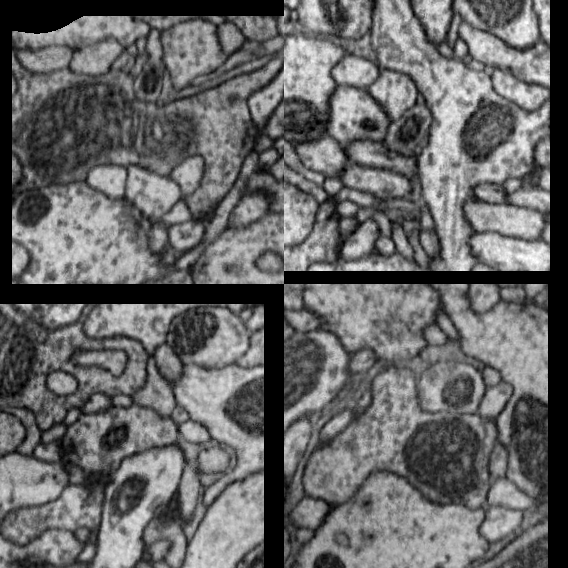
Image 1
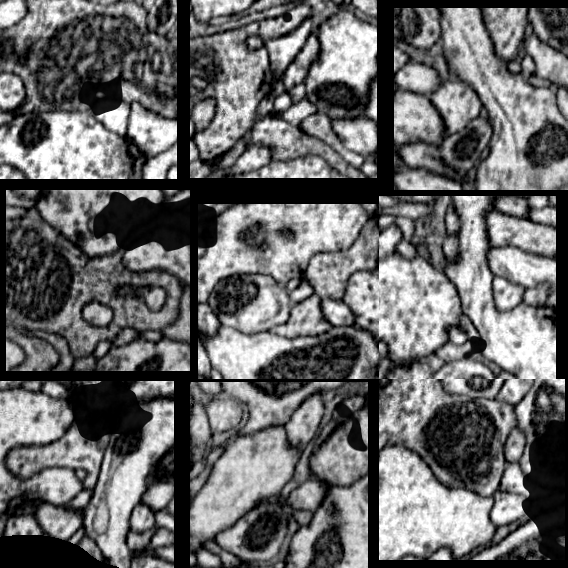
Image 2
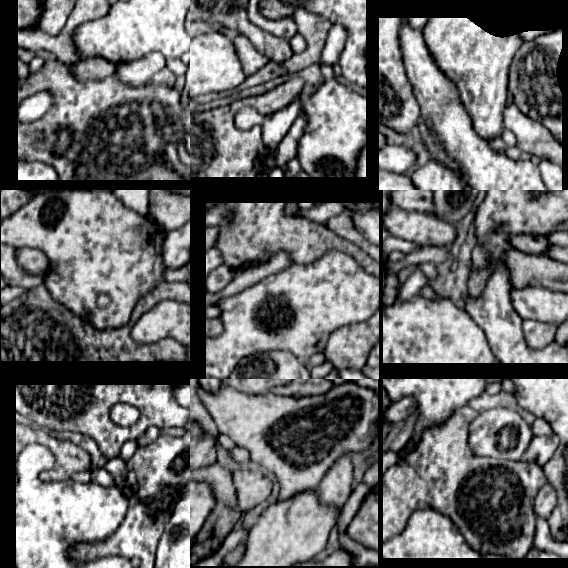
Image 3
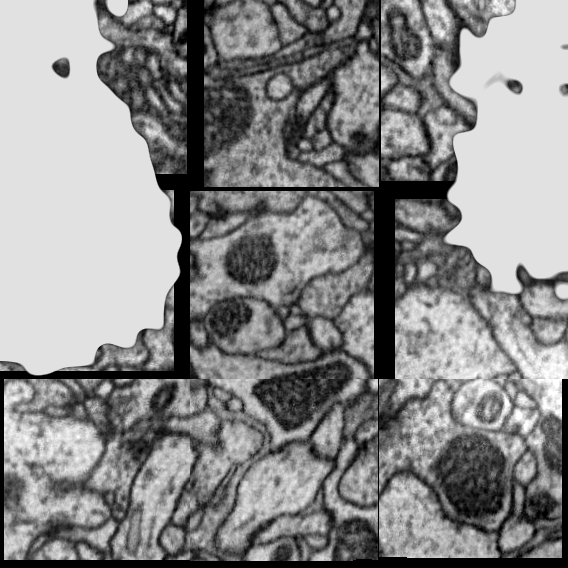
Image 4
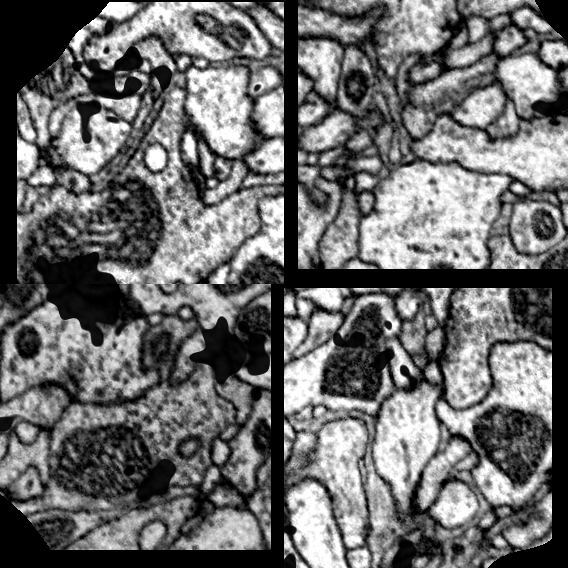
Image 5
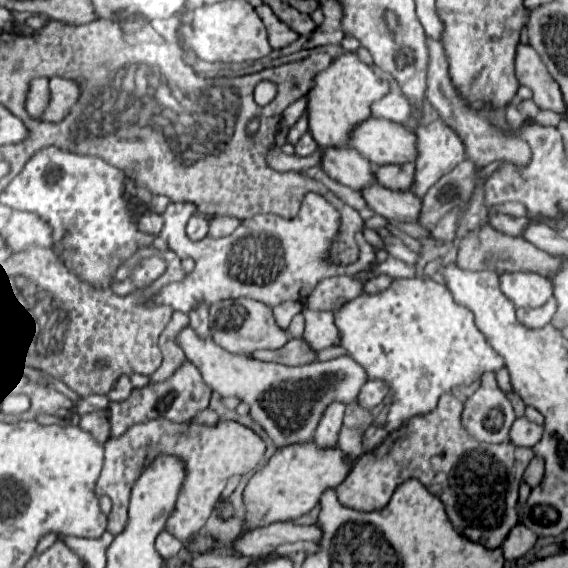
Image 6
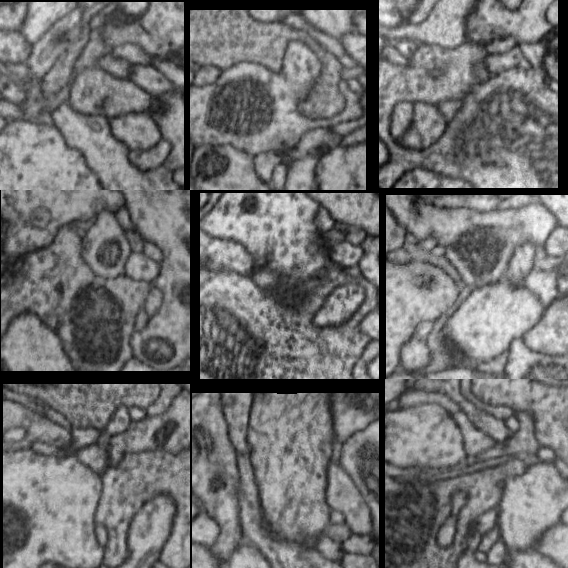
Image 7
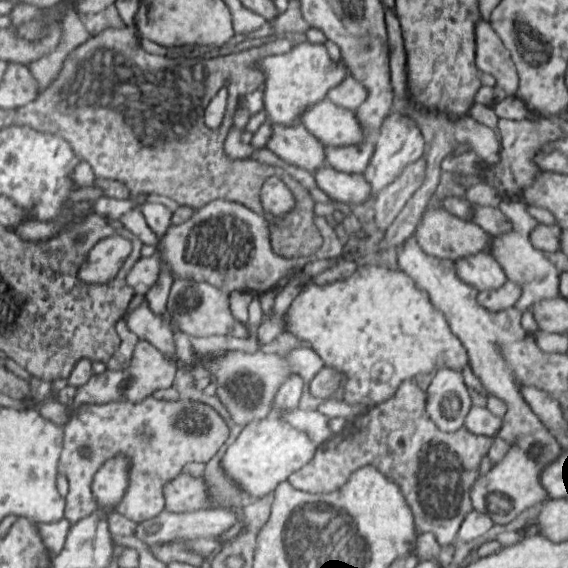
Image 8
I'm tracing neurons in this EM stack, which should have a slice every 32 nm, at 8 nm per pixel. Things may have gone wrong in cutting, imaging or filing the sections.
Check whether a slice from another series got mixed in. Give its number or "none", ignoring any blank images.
none

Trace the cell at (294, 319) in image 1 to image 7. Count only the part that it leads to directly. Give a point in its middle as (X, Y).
(301, 183)

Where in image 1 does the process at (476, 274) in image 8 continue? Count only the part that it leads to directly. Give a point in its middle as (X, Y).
(534, 259)

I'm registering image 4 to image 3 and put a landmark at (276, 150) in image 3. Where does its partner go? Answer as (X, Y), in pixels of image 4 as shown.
(308, 120)

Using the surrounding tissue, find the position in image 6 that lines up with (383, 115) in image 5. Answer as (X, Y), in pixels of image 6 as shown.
(451, 230)

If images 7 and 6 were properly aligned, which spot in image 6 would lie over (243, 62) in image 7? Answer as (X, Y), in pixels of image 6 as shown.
(258, 214)

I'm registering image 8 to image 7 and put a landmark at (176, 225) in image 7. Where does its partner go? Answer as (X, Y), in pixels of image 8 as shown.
(518, 378)

